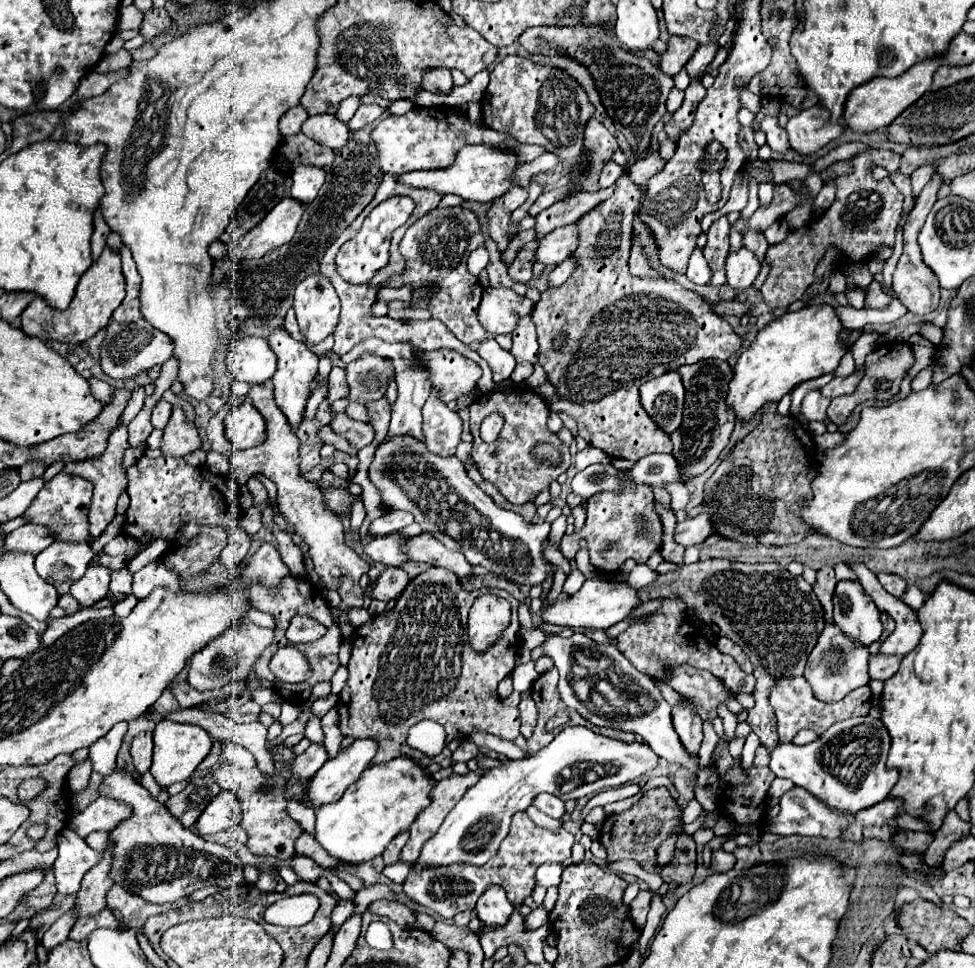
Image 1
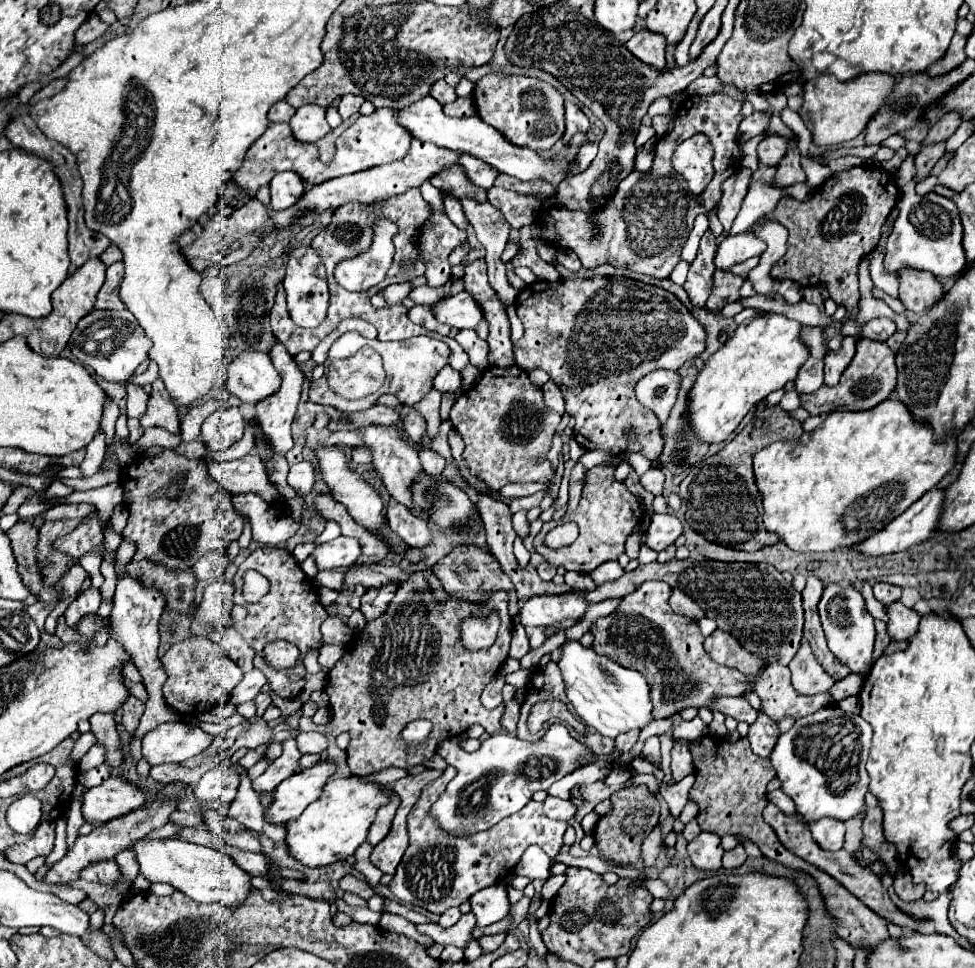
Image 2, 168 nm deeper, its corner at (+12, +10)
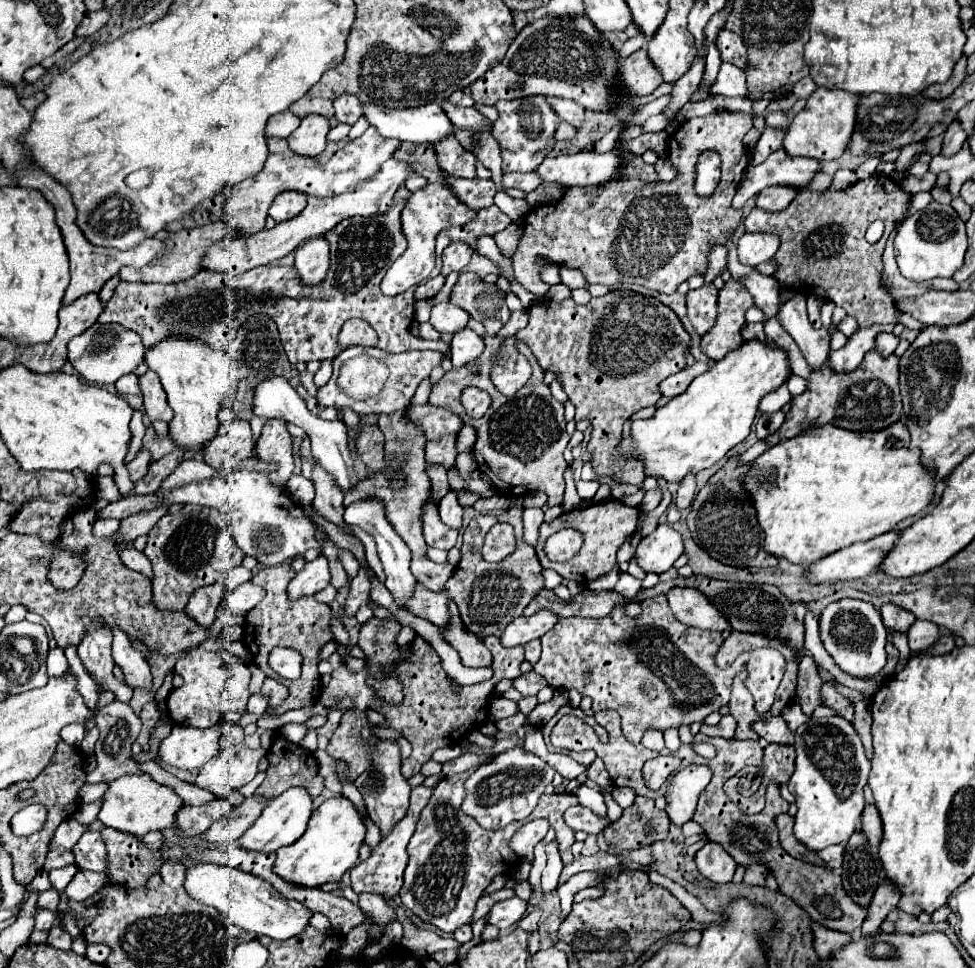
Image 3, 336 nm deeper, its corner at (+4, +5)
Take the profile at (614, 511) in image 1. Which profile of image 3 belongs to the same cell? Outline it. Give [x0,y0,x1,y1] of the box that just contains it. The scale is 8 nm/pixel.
[535,501,641,583]

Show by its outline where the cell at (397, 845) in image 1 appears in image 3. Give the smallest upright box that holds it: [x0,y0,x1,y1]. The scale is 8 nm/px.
[355,741,409,837]

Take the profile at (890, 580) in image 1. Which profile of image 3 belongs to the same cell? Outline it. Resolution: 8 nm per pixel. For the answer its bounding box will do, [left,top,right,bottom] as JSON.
[881,603,915,631]

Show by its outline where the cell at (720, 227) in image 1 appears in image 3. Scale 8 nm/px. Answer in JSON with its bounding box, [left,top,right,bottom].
[687,283,717,335]

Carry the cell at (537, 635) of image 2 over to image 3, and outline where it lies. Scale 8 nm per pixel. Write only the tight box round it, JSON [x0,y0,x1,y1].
[525,639,541,665]

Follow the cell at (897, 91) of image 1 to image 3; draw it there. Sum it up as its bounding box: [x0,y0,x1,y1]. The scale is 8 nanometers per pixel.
[785,87,859,159]

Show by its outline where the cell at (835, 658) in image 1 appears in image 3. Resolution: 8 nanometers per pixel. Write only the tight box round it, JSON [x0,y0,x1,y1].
[795,653,823,715]

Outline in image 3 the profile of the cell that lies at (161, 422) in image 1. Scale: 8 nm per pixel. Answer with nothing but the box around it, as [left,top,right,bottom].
[115,375,141,397]

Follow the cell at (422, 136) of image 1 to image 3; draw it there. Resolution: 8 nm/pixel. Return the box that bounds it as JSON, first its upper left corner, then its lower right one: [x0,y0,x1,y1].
[223,127,401,233]

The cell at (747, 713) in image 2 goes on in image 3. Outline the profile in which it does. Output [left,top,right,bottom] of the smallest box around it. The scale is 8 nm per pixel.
[753,717,793,745]

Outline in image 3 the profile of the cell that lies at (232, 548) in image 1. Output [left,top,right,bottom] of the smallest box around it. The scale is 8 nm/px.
[185,581,225,627]

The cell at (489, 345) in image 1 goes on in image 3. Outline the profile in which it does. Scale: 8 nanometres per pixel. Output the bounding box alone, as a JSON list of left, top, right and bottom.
[451,327,485,369]

